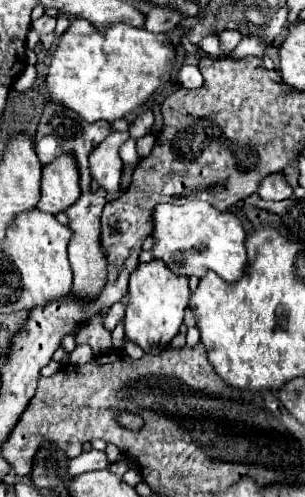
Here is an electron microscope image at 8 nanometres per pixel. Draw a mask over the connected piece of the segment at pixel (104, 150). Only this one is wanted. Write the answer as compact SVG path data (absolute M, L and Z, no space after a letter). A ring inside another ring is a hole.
M112 132L106 140L98 144L98 148L90 154L90 174L106 192L120 190L120 174L122 160L118 156L118 148L128 140L128 132Z

